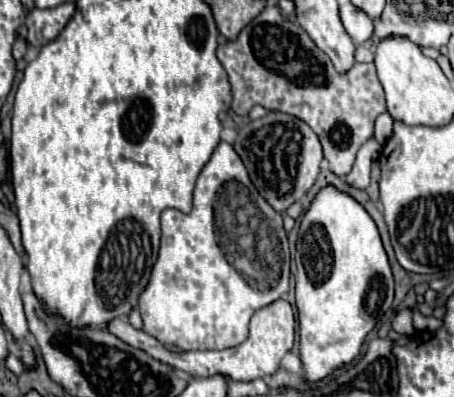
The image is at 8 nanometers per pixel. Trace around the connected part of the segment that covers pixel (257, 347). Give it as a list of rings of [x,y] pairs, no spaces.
[[[278,299],[268,307],[258,309],[252,315],[250,321],[250,335],[248,339],[232,349],[222,349],[222,351],[186,351],[186,353],[168,353],[154,337],[150,337],[144,331],[134,329],[128,319],[114,319],[108,327],[110,333],[114,333],[116,337],[120,337],[124,343],[132,345],[132,347],[140,347],[142,351],[146,351],[148,355],[152,355],[154,359],[162,361],[162,363],[170,363],[172,367],[188,373],[190,377],[212,377],[212,375],[224,375],[230,381],[254,381],[258,377],[266,377],[266,375],[274,375],[278,371],[278,365],[282,361],[282,357],[292,349],[294,345],[294,313],[288,301]]]

